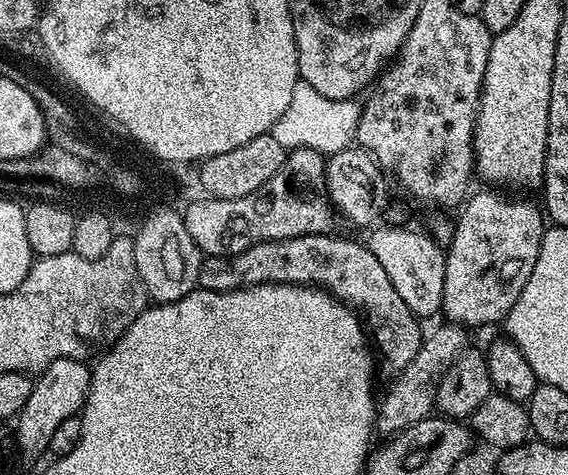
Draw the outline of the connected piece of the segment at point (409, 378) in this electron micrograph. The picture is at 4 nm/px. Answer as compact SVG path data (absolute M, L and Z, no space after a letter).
M442 322L442 325L435 330L434 333L427 335L423 339L422 344L416 352L416 356L412 358L402 372L397 373L393 377L394 382L391 384L390 389L386 392L386 397L381 397L380 403L376 408L376 432L382 438L389 438L395 436L397 432L403 432L408 426L415 425L426 419L427 416L433 413L435 409L434 400L436 398L436 390L438 389L438 379L442 377L448 370L448 366L452 366L452 362L457 358L462 351L467 347L468 341L467 329L463 328L461 324L451 324L449 322Z

